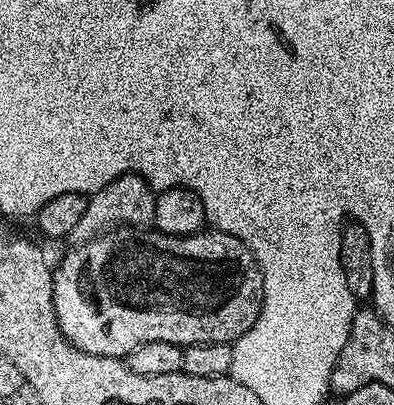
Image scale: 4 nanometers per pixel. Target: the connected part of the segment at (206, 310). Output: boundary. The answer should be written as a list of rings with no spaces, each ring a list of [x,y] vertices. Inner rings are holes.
[[[129,226],[99,234],[74,246],[53,269],[52,302],[64,338],[82,352],[125,358],[144,342],[229,344],[260,318],[264,282],[254,255],[232,234],[213,230],[190,236],[169,236],[157,230]]]

